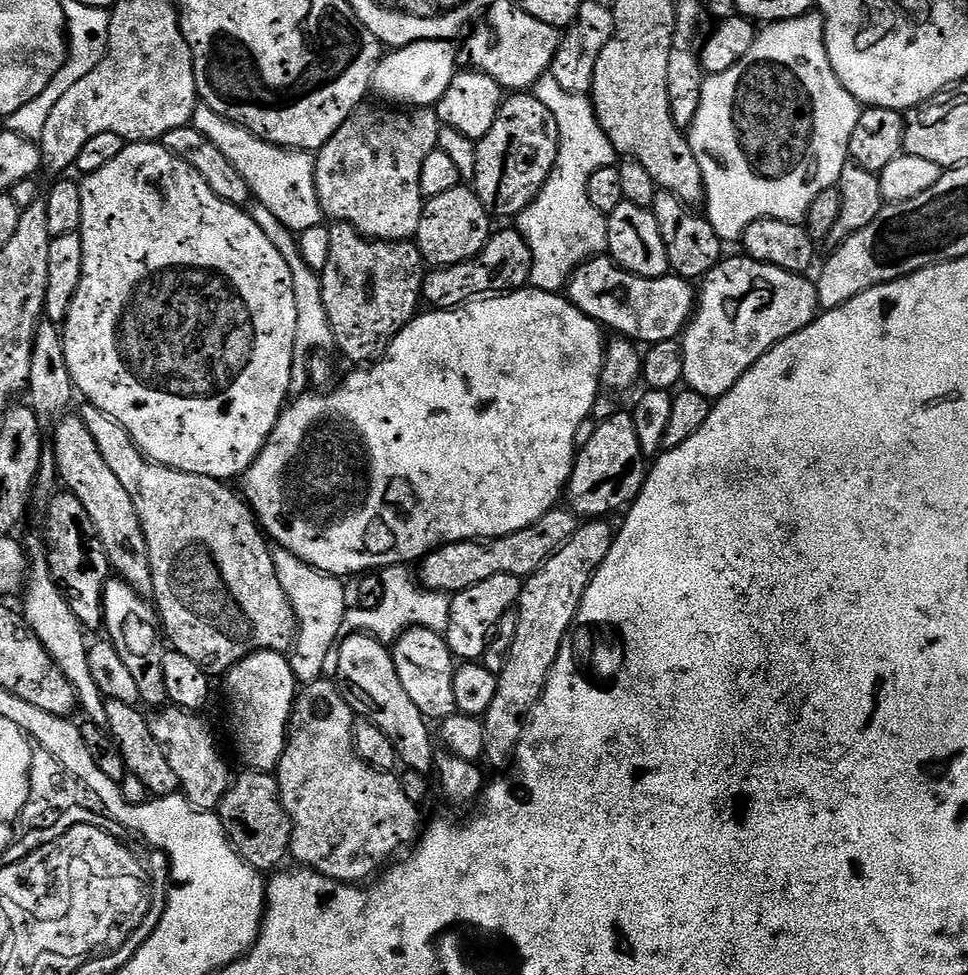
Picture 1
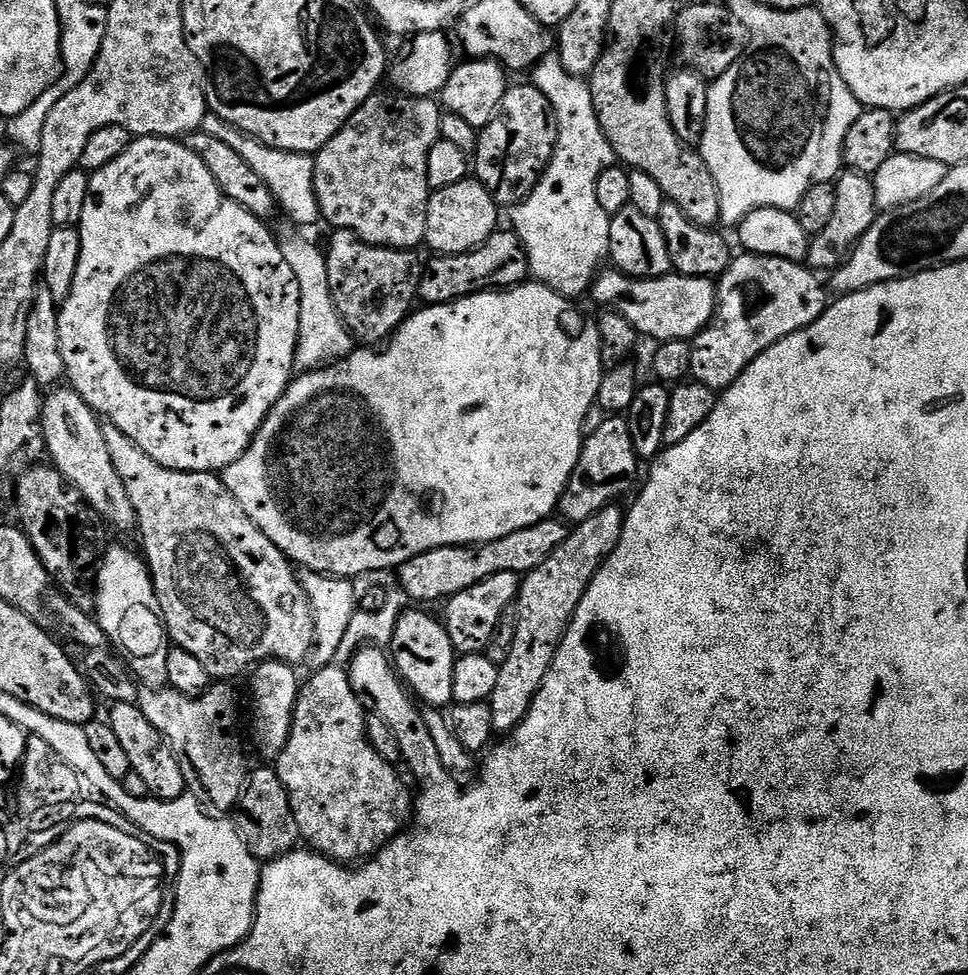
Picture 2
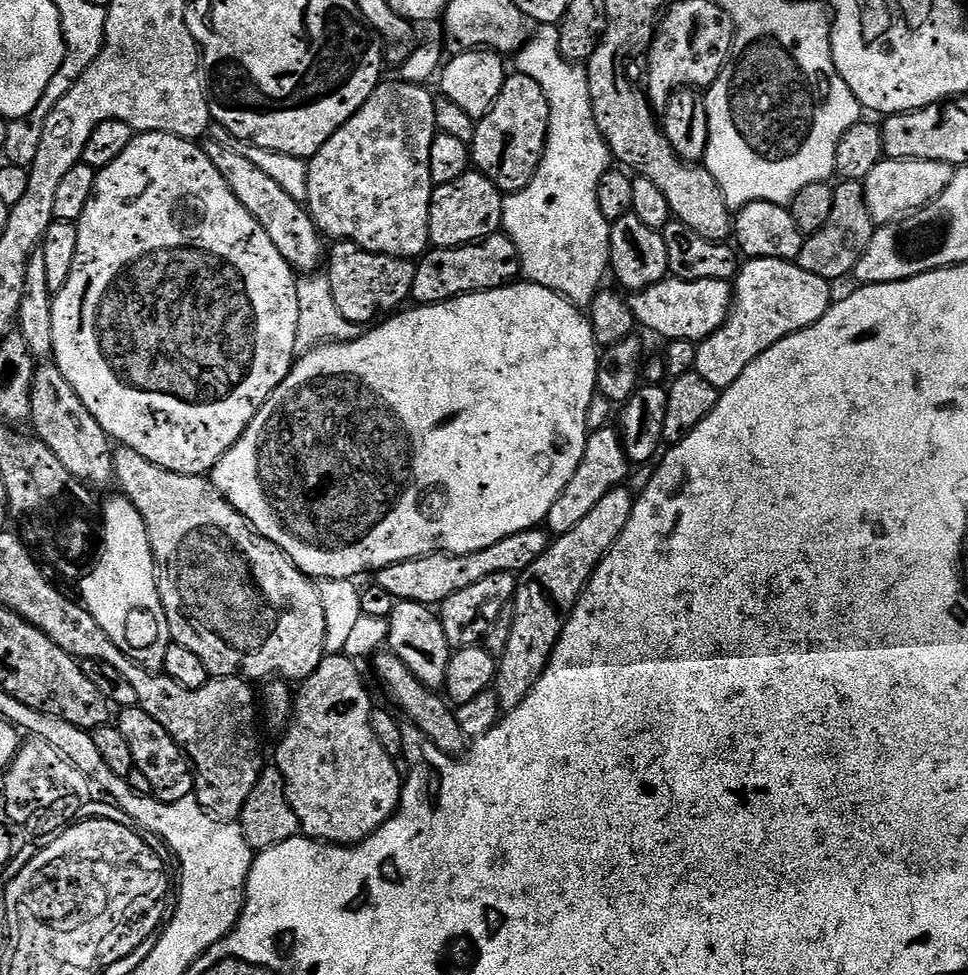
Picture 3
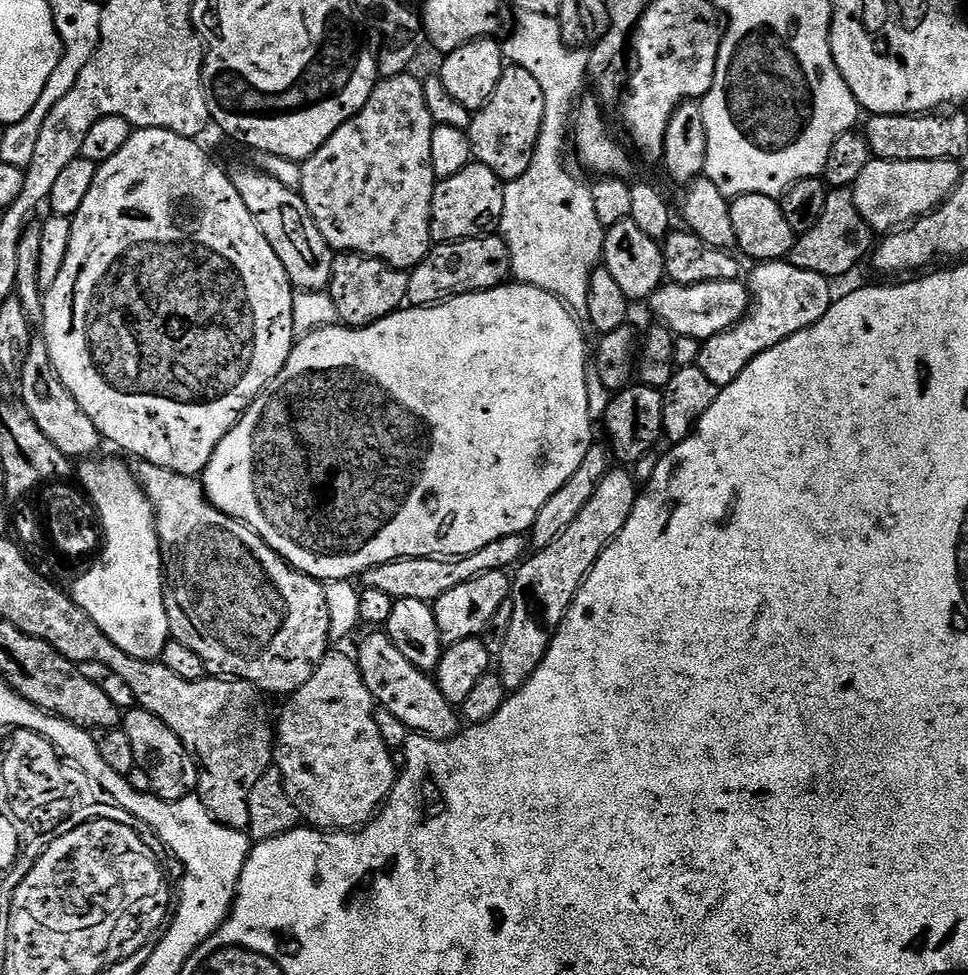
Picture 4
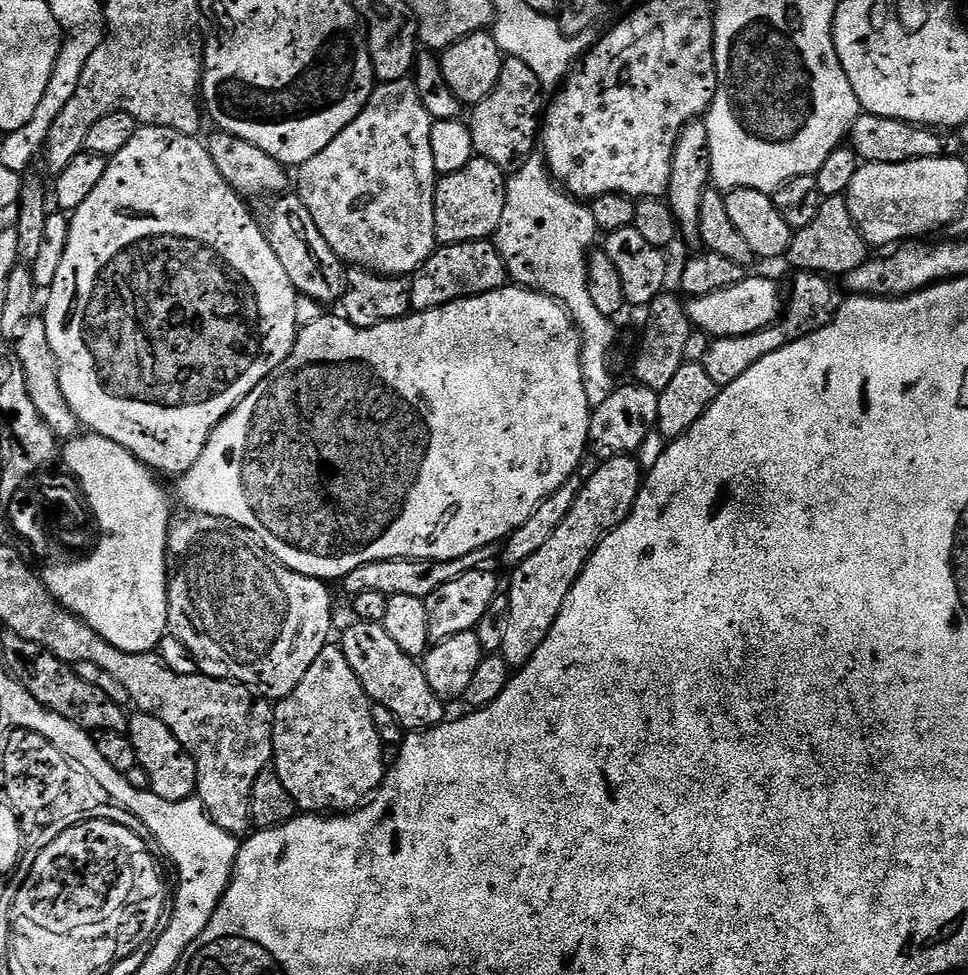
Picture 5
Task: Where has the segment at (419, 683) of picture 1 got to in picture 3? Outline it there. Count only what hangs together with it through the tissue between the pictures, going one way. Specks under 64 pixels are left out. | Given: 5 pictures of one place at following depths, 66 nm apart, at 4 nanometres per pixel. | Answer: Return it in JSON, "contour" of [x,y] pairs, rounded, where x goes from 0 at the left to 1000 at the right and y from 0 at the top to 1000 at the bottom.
{"contour":[[[414,615],[407,619],[400,638],[399,661],[403,668],[411,675],[415,675],[415,679],[419,679],[419,683],[424,683],[424,691],[428,691],[428,695],[432,695],[432,699],[436,699],[447,708],[458,707],[461,683],[465,683],[465,675],[469,666],[463,659],[461,646],[457,646],[454,631],[441,619]]]}

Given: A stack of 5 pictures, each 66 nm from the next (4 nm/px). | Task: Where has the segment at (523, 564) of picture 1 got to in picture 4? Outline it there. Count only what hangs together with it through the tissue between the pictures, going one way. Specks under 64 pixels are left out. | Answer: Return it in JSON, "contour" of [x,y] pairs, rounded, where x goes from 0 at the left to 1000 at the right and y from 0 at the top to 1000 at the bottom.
{"contour":[[[538,548],[514,552],[514,556],[506,556],[506,560],[498,560],[498,564],[494,564],[485,570],[470,572],[429,570],[423,574],[408,574],[379,583],[374,588],[374,596],[376,595],[374,599],[376,603],[385,603],[405,611],[407,616],[432,613],[433,615],[449,617],[452,613],[457,613],[457,609],[469,605],[469,601],[477,601],[477,597],[486,597],[486,593],[494,593],[494,589],[532,584],[542,573],[546,562],[546,551]]]}

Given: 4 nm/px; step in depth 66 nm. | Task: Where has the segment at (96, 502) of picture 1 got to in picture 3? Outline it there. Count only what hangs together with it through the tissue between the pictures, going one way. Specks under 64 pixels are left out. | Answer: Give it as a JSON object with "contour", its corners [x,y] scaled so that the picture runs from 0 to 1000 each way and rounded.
{"contour":[[[42,372],[35,384],[31,435],[32,438],[37,438],[35,443],[39,450],[52,457],[52,462],[56,462],[60,474],[64,474],[64,478],[68,478],[68,482],[72,482],[80,493],[91,498],[100,498],[99,496],[107,496],[117,491],[117,452],[113,451],[105,437],[101,437],[97,425],[93,425],[89,416],[85,416],[85,408],[76,404],[76,396],[68,392],[57,372]]]}

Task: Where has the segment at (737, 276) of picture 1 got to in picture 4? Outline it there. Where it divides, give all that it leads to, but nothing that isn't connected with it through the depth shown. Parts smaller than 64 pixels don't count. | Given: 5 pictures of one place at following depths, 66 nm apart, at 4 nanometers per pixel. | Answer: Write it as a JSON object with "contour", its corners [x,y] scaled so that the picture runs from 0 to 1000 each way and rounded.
{"contour":[[[785,269],[780,272],[777,284],[772,284],[771,290],[776,303],[780,305],[779,311],[774,315],[772,324],[759,332],[757,336],[750,337],[746,343],[736,345],[723,354],[723,368],[721,375],[733,392],[738,392],[744,398],[750,397],[783,363],[804,355],[812,347],[816,347],[821,341],[827,341],[833,334],[833,328],[826,325],[822,312],[814,304],[843,304],[844,325],[853,322],[853,318],[860,313],[862,301],[857,292],[856,284],[846,283],[837,277],[824,277],[817,269]]]}

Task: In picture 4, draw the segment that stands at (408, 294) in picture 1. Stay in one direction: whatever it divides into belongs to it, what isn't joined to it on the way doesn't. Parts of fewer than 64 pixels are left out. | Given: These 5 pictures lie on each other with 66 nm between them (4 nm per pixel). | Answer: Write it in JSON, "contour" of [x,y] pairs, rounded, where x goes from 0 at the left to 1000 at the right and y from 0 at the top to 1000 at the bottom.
{"contour":[[[369,258],[348,262],[343,269],[341,303],[348,315],[350,331],[362,336],[377,336],[404,320],[410,319],[421,307],[421,279],[404,275],[397,267],[371,263]]]}

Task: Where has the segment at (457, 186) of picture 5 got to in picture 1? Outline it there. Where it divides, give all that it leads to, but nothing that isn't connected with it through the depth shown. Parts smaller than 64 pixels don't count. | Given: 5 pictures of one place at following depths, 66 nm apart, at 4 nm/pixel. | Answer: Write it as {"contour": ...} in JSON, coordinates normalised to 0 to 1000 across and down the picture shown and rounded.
{"contour":[[[476,191],[461,195],[461,199],[445,202],[439,208],[436,228],[428,243],[439,272],[446,275],[460,275],[473,269],[490,265],[502,252],[504,243],[510,237],[509,223],[503,211],[496,206],[496,200],[487,192]]]}

